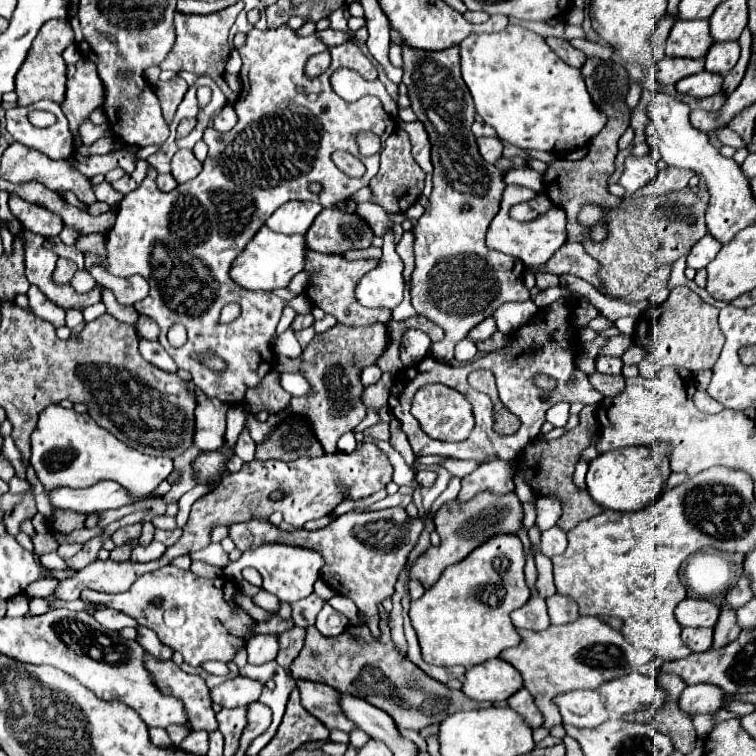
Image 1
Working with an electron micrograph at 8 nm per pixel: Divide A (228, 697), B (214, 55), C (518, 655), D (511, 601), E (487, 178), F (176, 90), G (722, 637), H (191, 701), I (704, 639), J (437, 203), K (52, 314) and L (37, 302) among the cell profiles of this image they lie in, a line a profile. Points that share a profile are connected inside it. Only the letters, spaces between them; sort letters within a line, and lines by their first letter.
A
B
C
D
E J
F
G
H
I
K L

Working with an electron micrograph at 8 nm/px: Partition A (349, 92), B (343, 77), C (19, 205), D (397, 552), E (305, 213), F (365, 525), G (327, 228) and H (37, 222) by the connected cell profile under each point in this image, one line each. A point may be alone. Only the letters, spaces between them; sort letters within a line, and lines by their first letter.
A B
C H
D F
E
G

